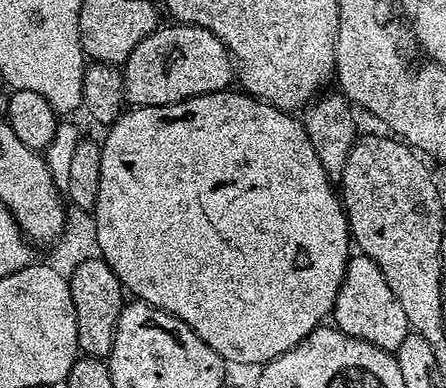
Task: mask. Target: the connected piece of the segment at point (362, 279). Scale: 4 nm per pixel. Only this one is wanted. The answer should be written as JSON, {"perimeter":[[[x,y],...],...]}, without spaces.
{"perimeter":[[[361,253],[353,254],[348,260],[330,319],[342,333],[393,353],[398,345],[402,345],[402,337],[410,334],[406,313],[398,303],[398,297],[386,283],[382,270],[370,257]]]}

